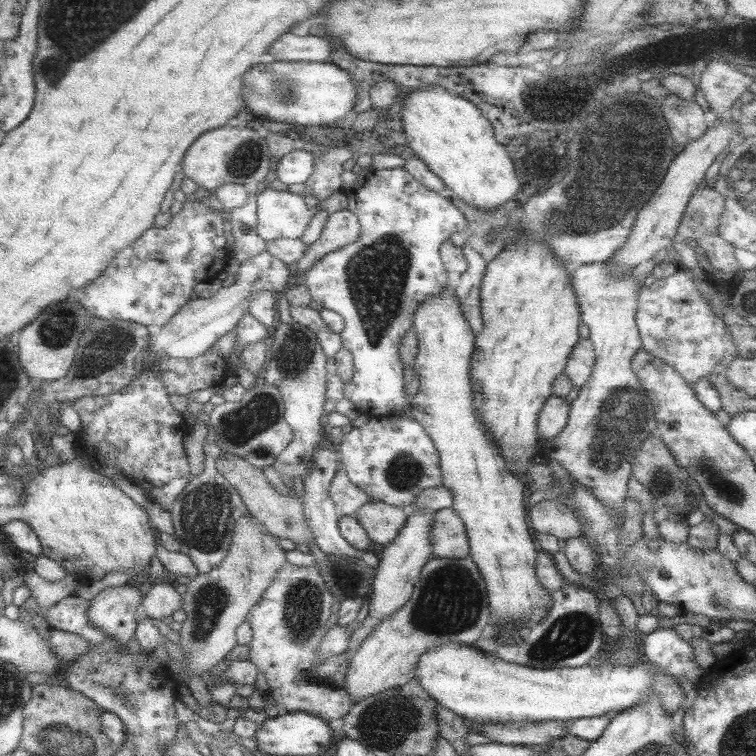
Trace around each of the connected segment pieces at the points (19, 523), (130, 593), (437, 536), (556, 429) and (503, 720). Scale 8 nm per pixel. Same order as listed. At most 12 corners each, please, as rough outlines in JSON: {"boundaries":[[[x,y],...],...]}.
{"boundaries":[[[25,520],[1,526],[29,560],[45,556],[39,534]],[[139,582],[107,588],[87,614],[127,646],[143,612]],[[455,508],[435,514],[435,558],[471,556],[467,526]],[[553,396],[541,412],[541,438],[553,440],[569,426],[573,404]],[[437,646],[417,682],[501,746],[545,750],[679,680],[643,666],[527,668]]]}

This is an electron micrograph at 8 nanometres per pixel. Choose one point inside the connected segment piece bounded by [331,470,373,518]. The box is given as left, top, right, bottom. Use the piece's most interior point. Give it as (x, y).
(349, 498)

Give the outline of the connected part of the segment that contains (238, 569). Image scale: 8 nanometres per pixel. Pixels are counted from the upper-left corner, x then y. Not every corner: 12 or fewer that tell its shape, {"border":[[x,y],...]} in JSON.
{"border":[[247,514],[227,558],[183,596],[187,688],[215,704],[205,674],[287,564]]}

